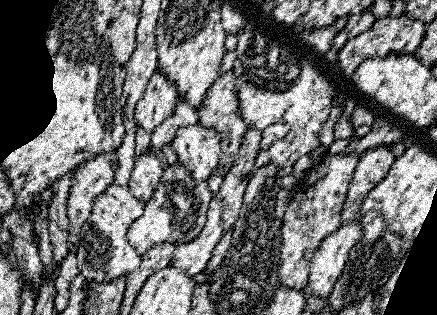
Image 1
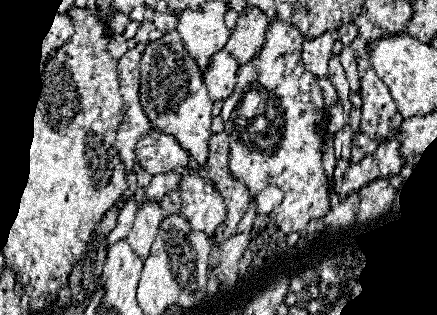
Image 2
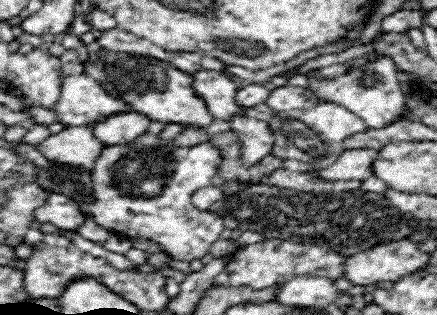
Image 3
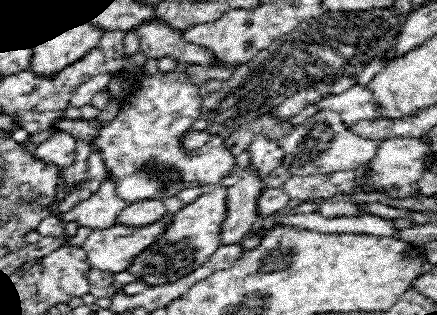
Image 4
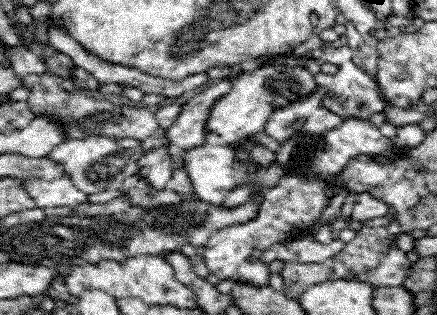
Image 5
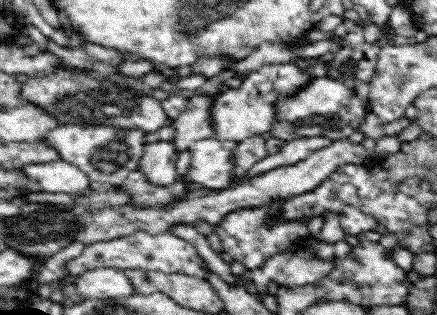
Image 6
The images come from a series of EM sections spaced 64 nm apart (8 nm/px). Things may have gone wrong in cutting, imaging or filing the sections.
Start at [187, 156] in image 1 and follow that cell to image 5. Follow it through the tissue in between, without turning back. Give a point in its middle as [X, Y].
[155, 165]

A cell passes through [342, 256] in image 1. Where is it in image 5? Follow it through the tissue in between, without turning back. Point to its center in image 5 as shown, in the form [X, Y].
[98, 306]

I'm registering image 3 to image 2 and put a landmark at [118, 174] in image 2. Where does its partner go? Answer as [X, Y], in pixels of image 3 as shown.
[241, 62]

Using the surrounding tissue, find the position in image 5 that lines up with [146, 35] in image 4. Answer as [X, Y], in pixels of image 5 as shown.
[260, 280]

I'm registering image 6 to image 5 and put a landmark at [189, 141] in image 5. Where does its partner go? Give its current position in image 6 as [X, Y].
[203, 133]

